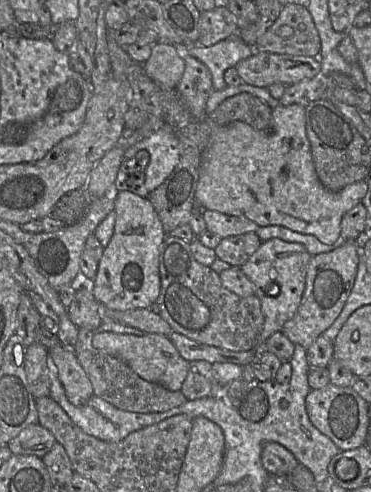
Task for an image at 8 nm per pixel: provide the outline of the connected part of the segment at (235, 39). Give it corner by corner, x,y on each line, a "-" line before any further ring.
236,33
209,47
191,44
183,47
181,51
204,63
211,72
213,88
222,90
227,87
224,79
226,70
253,55
256,49

